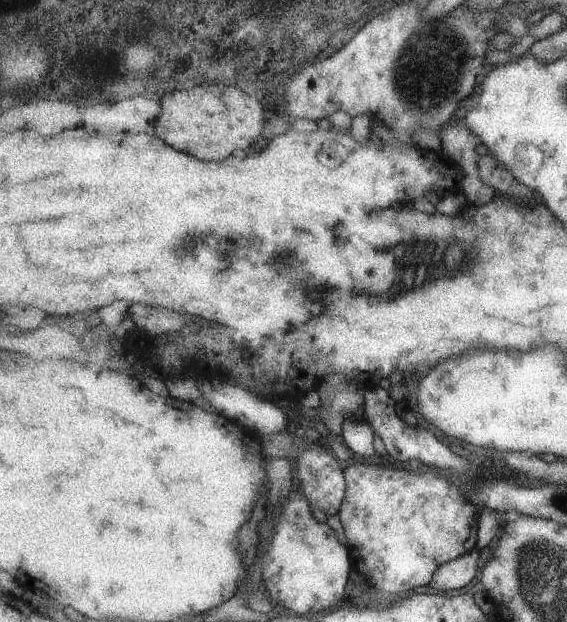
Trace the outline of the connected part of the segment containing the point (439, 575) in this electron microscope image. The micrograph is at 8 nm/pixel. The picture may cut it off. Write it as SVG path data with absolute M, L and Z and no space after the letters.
M476 548L459 556L456 560L452 560L452 562L446 562L434 573L430 584L431 588L435 592L444 594L448 590L460 590L460 588L468 586L474 578L478 577L480 561L481 550Z

